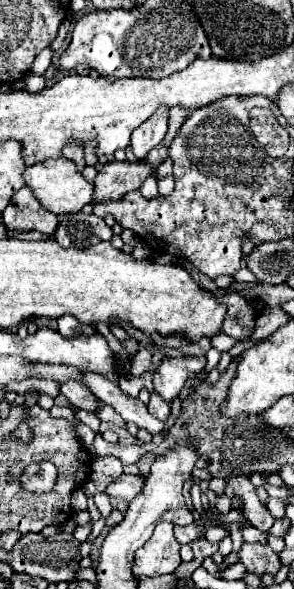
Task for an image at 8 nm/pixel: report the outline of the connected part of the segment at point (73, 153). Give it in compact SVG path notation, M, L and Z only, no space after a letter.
M71 142L69 146L65 146L63 156L69 158L71 162L75 162L77 172L83 172L83 168L85 168L85 158L83 158L83 150L81 150L81 146L77 146L77 142Z

